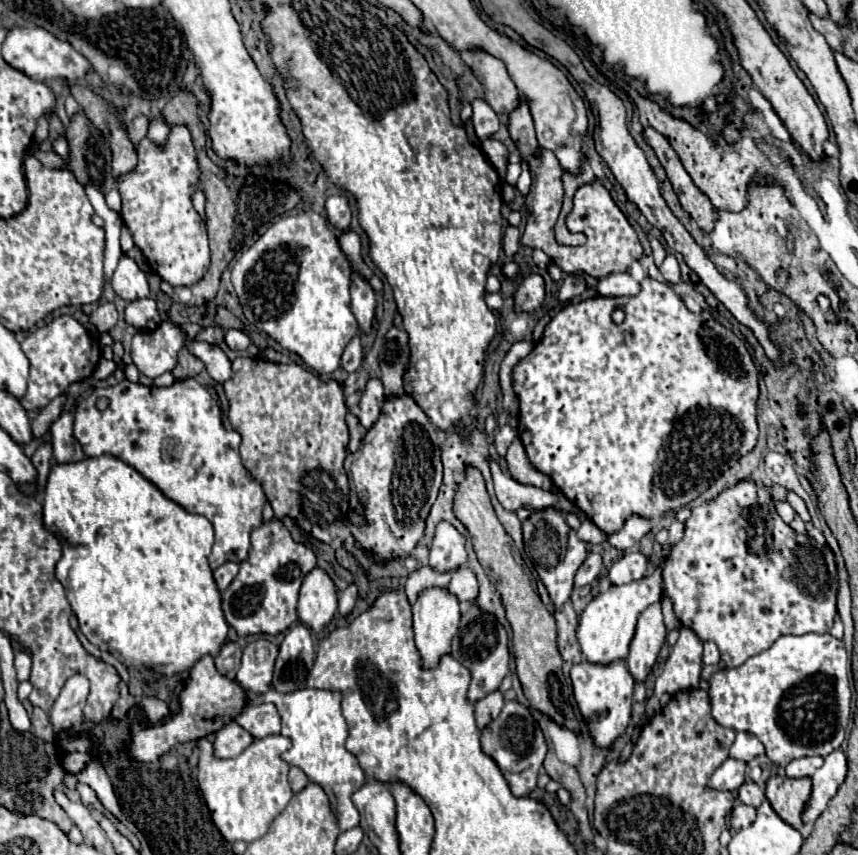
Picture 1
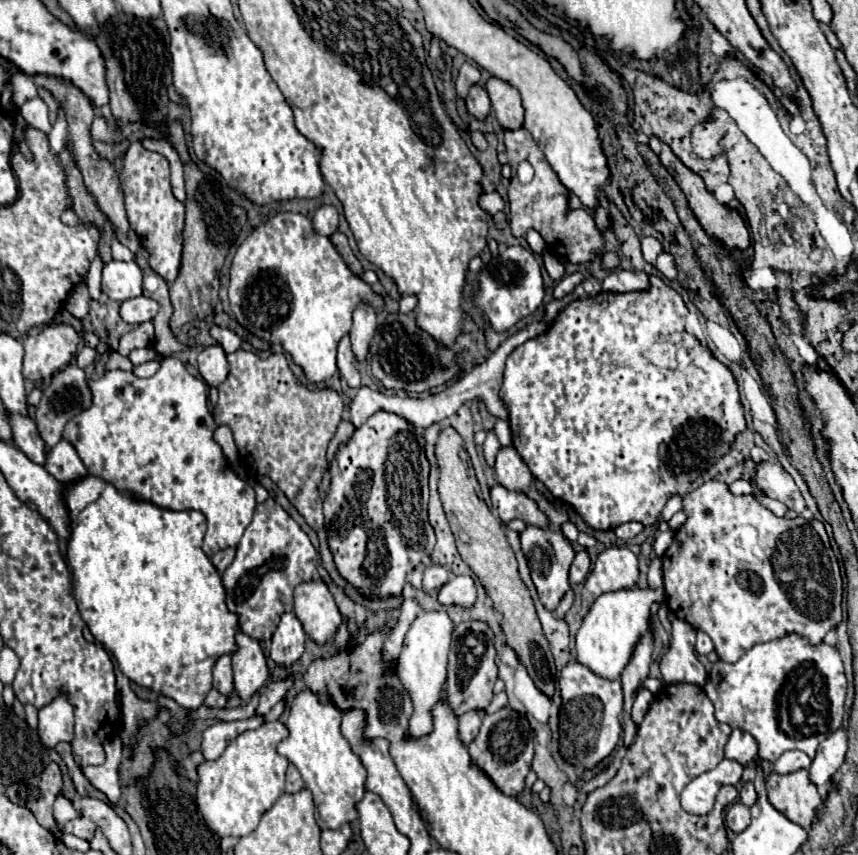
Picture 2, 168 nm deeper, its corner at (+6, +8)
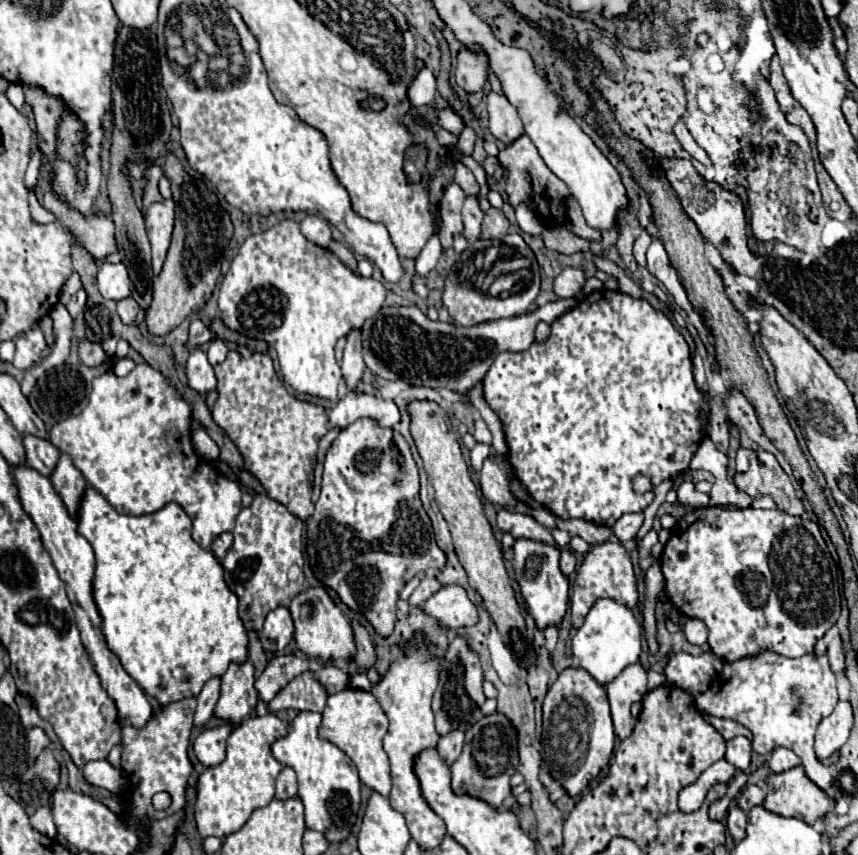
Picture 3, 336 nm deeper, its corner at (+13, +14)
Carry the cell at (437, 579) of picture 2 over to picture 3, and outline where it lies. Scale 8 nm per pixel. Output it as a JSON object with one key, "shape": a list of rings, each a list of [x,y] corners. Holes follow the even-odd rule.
{"shape":[[[425,577],[421,579],[421,585],[413,591],[413,595],[409,597],[409,605],[413,607],[421,607],[433,593],[437,593],[441,589],[439,581],[435,577]]]}

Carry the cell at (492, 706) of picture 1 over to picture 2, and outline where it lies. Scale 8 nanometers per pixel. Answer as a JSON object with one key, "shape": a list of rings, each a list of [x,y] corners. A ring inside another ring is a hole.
{"shape":[[[466,711],[464,715],[460,715],[458,735],[460,735],[460,739],[462,739],[466,745],[470,745],[470,741],[478,735],[482,717],[484,717],[484,711]]]}

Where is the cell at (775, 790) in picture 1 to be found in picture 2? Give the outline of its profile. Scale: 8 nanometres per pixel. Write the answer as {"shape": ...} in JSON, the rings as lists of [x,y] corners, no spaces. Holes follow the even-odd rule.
{"shape":[[[806,769],[788,775],[770,773],[766,777],[766,791],[768,801],[804,829],[812,825],[812,819],[822,805],[822,797],[818,795],[816,785],[808,779]]]}

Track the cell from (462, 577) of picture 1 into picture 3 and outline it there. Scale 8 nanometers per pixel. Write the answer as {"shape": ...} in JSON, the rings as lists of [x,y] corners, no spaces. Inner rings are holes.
{"shape":[[[457,585],[441,587],[435,595],[431,595],[423,611],[435,619],[447,629],[459,629],[459,627],[471,627],[477,623],[477,609],[469,601],[465,589]]]}

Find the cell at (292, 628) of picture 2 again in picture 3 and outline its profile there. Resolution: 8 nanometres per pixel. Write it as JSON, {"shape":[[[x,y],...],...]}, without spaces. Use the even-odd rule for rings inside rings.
{"shape":[[[277,607],[265,617],[259,639],[267,653],[279,653],[293,639],[293,619],[287,607]]]}

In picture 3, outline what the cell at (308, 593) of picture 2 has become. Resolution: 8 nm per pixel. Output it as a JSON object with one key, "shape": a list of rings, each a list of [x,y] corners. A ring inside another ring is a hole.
{"shape":[[[315,587],[315,589],[307,589],[305,593],[299,593],[291,601],[289,611],[295,623],[295,635],[293,635],[295,643],[305,655],[321,663],[329,663],[337,659],[349,661],[355,655],[355,637],[353,637],[351,621],[343,617],[341,609],[331,601],[331,597],[323,587]]]}

